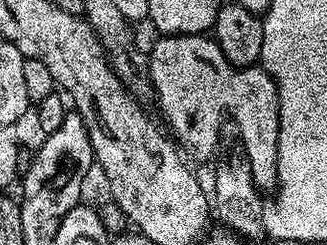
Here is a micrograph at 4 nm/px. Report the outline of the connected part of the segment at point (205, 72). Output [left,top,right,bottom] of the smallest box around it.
[147,36,279,191]

